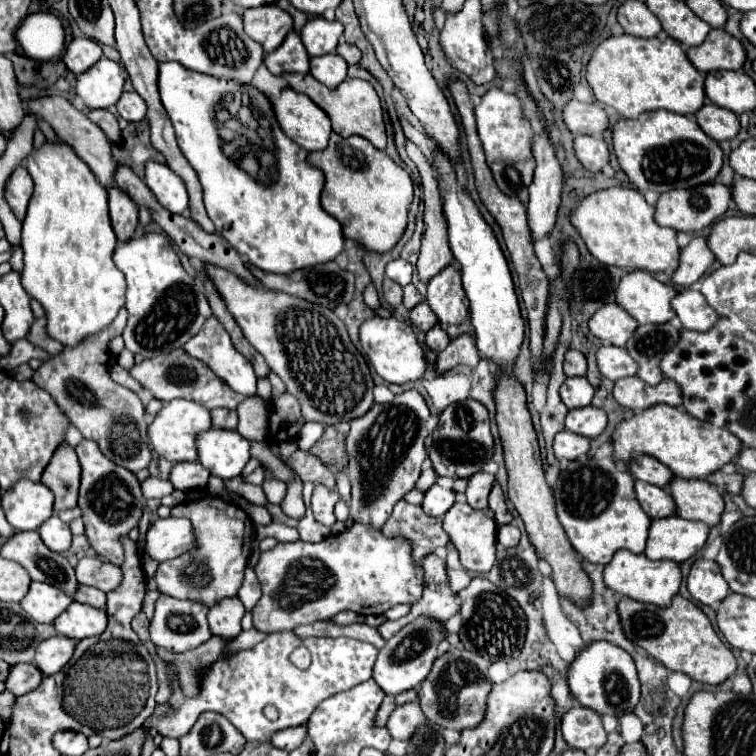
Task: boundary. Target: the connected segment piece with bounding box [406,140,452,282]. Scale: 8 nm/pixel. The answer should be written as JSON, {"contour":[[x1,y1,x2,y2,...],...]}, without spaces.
{"contour":[[406,140,406,152,410,156,410,160,416,164,420,178,422,178,422,190,424,190,424,236,422,236,422,244,420,244,420,256,418,256,418,264,416,270,420,274,420,278,424,282,428,282,436,272,440,272,444,266,448,266,452,262,452,252,448,248,448,234,446,234,446,220,442,214,442,202,440,202,440,190,438,190,438,182,434,176,434,168,430,166,430,162,424,158,424,154,420,152,420,148]]}

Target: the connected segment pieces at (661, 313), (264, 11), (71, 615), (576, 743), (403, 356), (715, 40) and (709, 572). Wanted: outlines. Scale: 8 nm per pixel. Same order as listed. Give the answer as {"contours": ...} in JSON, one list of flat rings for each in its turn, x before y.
{"contours":[[[634,270,622,278,616,302,630,312,638,324,666,324,676,316,670,304,676,294,674,286,658,282,650,272]],[[264,4,244,10,244,30,252,40,262,44,266,54,282,44,292,26,292,16,276,4]],[[72,602,70,608,66,608,66,612,62,612,56,620,54,620,54,628,58,634,84,640,90,636,100,636,106,628,106,612,80,604,80,602]],[[574,706,562,716,562,734,570,748,584,752,588,748,602,748,608,740,602,716,584,706]],[[374,316,366,320,366,324,360,326,360,344,362,344,364,354,372,362,374,370,378,372,378,376,384,378,386,382,392,382,392,384,416,382,416,380,422,380,428,368,424,346,418,342,412,326,396,318]],[[712,30,700,46,688,50,688,58,704,74,712,70,740,70,746,62,746,50,726,30]],[[698,558,692,564,686,586,692,598,696,598,700,604,710,604,710,606,716,606,716,602,724,600,728,594,728,584,718,564,706,558]]]}

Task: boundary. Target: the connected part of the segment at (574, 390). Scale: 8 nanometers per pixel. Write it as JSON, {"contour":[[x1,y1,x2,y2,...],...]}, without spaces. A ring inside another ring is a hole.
{"contour":[[580,376,580,378,566,378,566,382,560,388,560,398,568,408,582,408,592,402,594,388,592,384]]}

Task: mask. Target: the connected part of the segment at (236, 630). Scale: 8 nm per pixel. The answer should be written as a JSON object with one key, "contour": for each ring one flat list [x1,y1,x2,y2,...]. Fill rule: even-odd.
{"contour":[[238,596,220,600,214,608,210,608,210,614,208,614,212,634,218,634,222,638,236,638,242,632,240,620,244,612,246,608]]}

